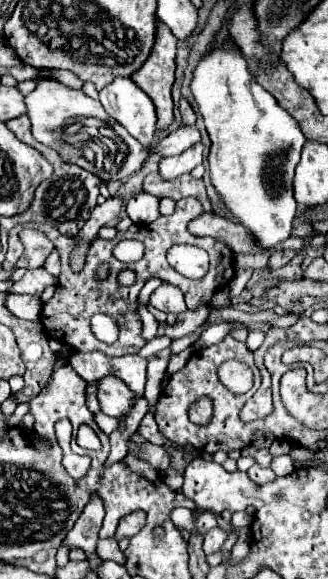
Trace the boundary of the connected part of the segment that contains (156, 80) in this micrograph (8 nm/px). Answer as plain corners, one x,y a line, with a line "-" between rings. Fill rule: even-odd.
157,19
155,45
151,49
149,59
143,63
139,71
131,75
131,79
153,99
157,109
157,129
165,129
173,121
173,101
171,101
171,85
175,73
175,47
177,37

